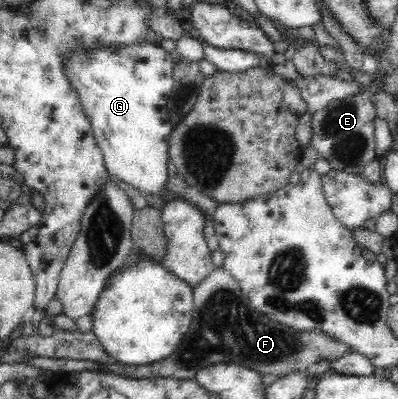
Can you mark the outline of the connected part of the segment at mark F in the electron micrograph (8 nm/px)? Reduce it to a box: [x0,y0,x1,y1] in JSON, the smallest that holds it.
[97,268,354,379]

